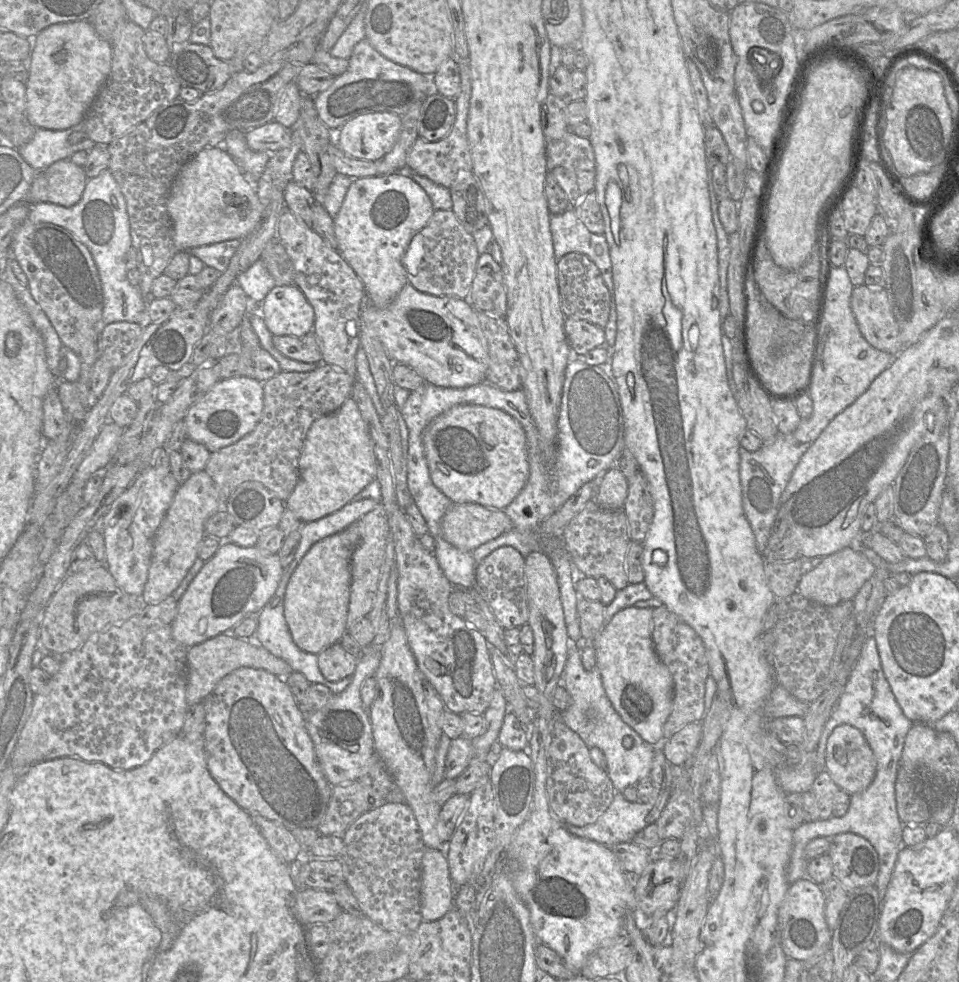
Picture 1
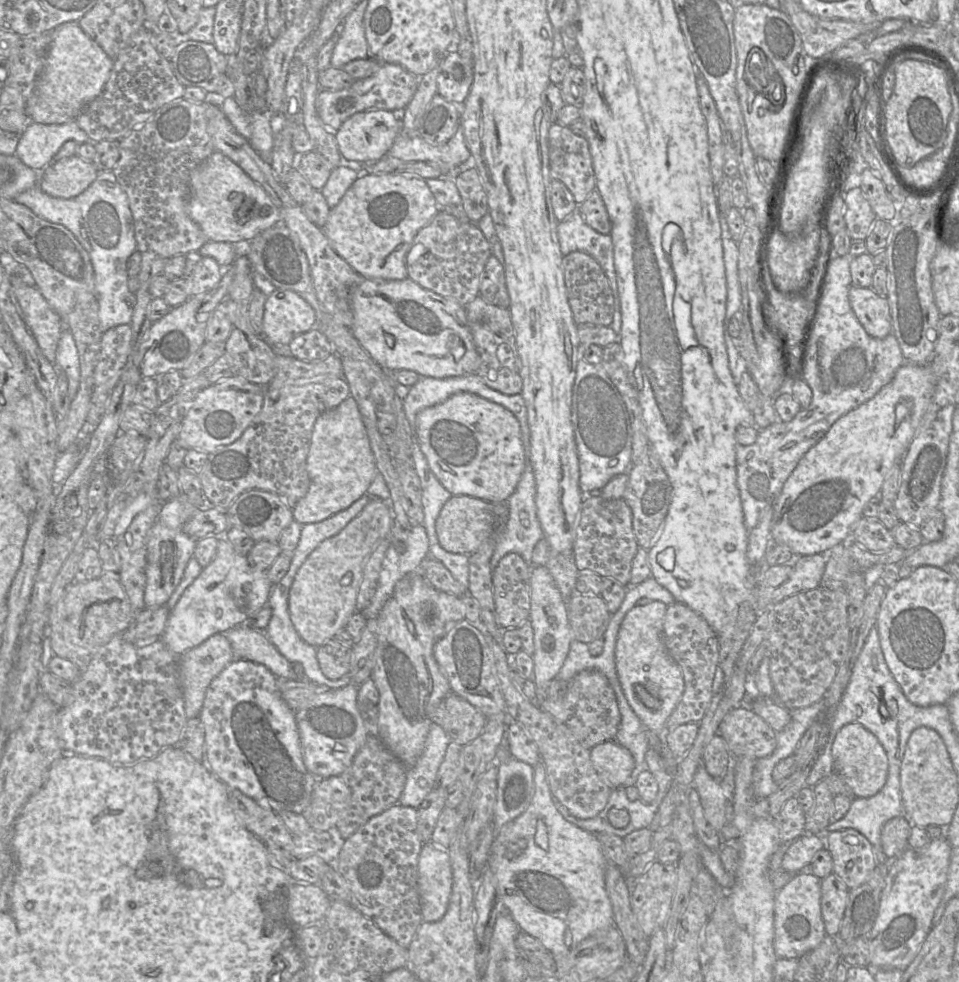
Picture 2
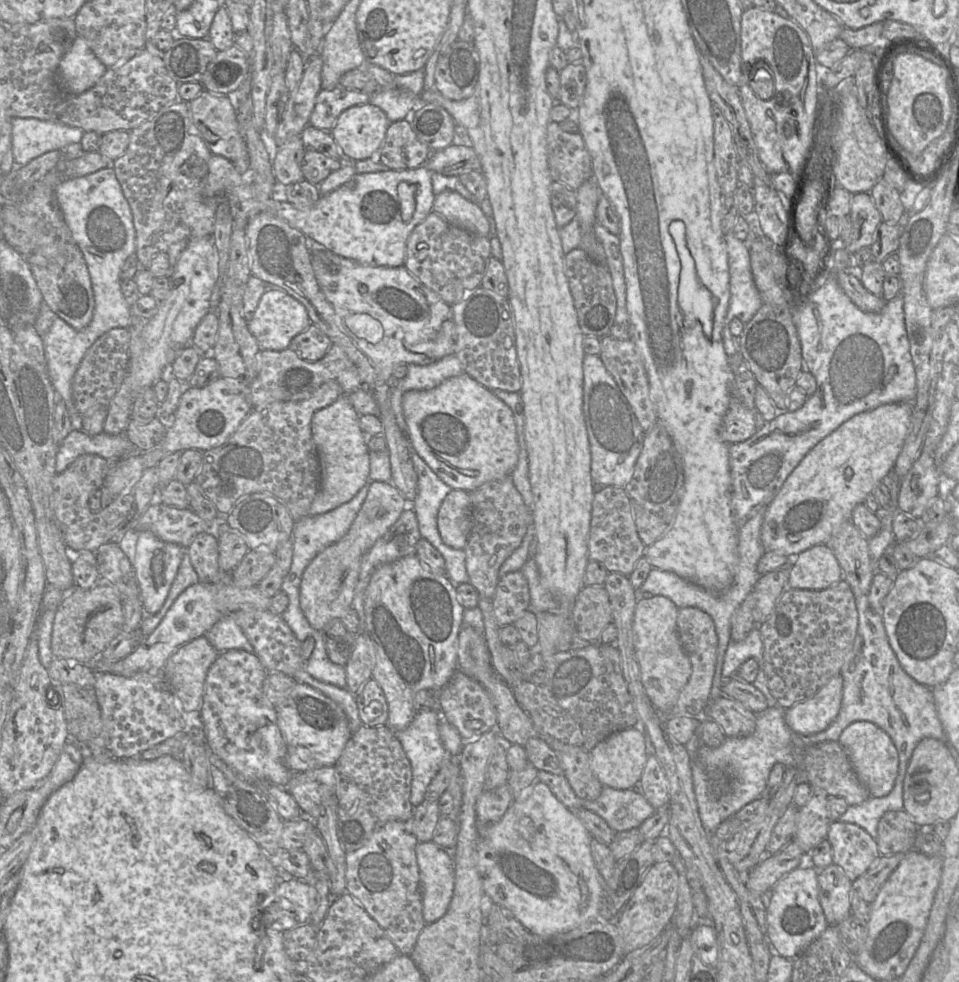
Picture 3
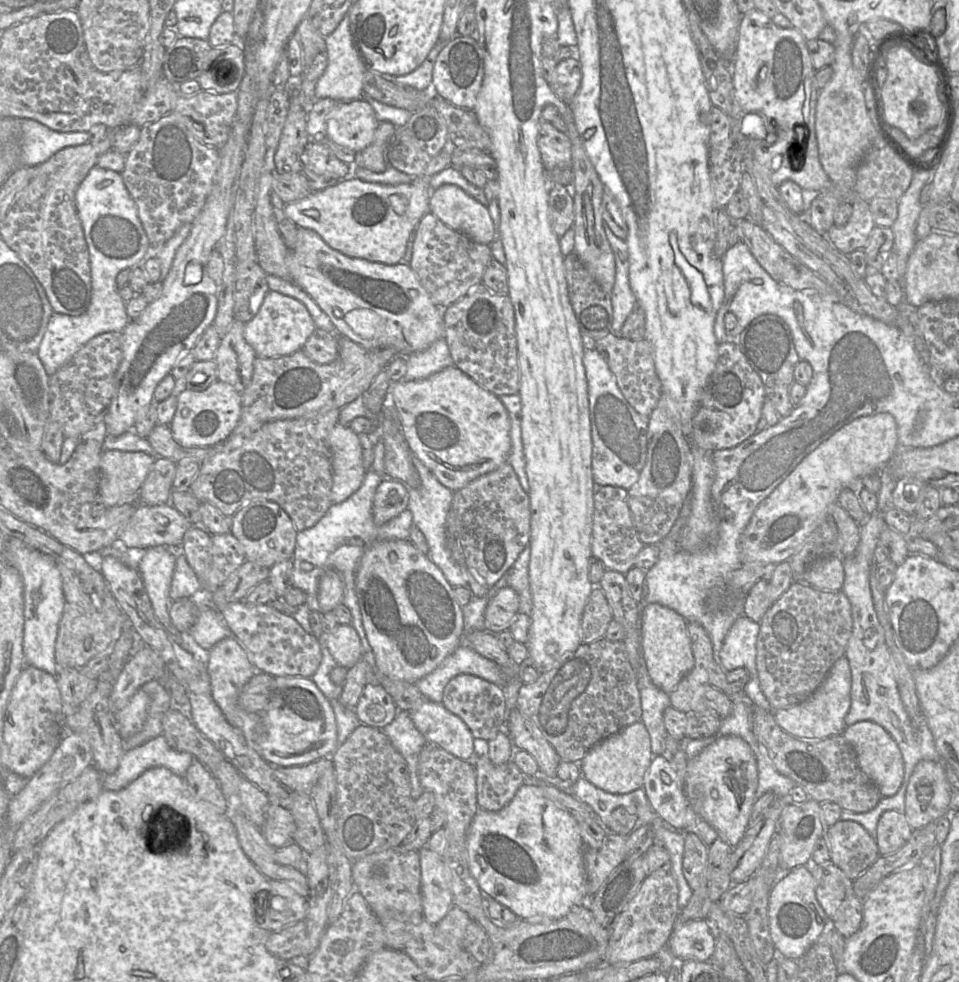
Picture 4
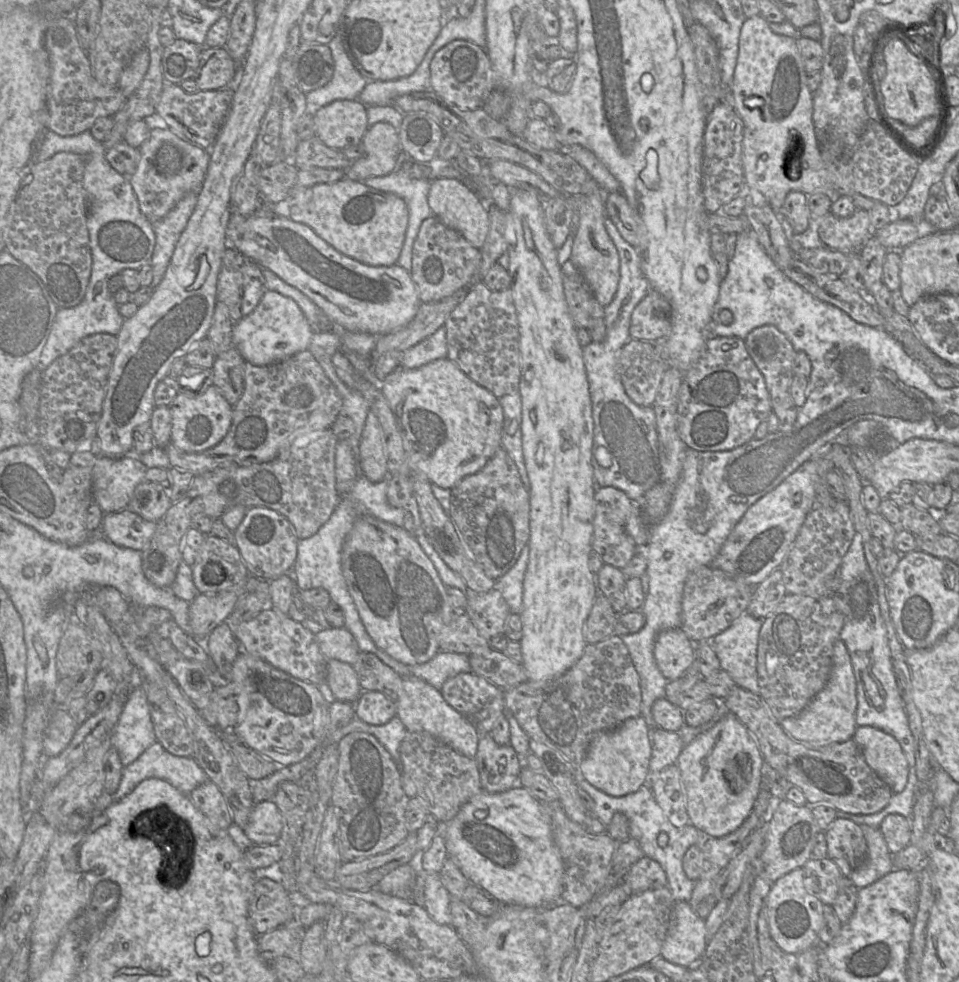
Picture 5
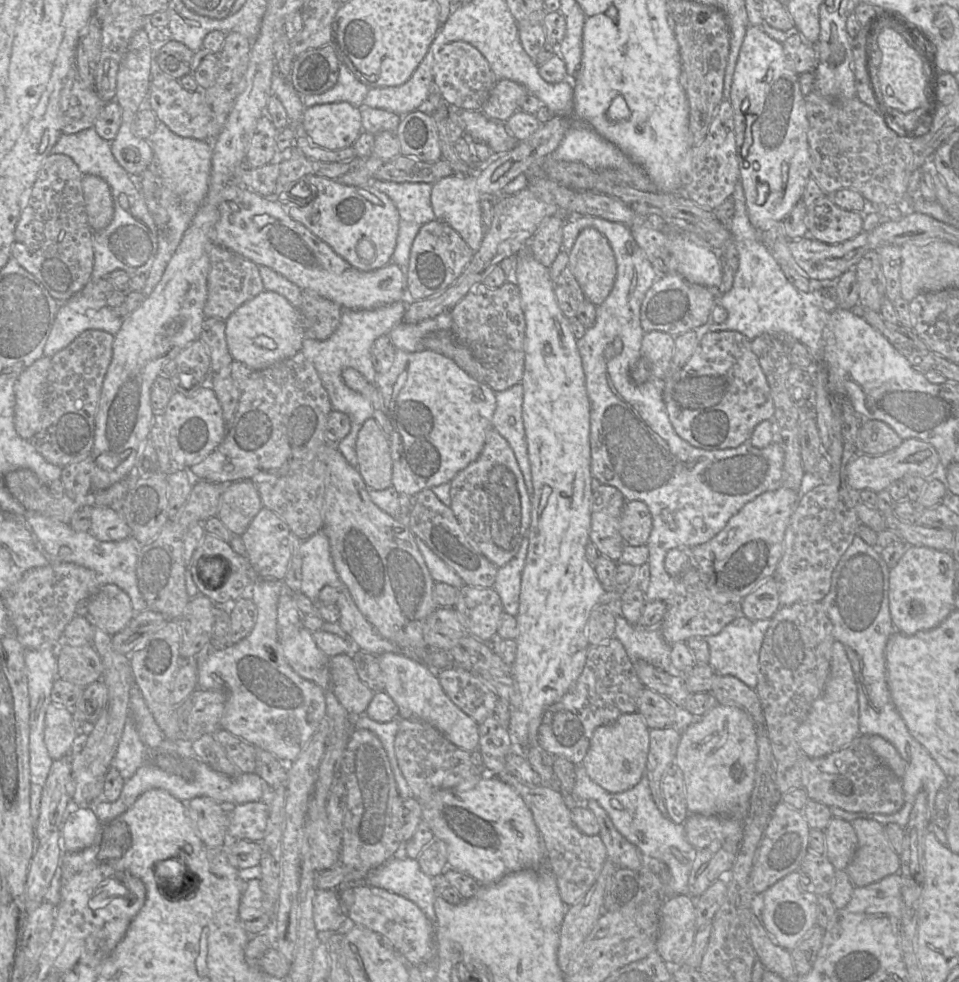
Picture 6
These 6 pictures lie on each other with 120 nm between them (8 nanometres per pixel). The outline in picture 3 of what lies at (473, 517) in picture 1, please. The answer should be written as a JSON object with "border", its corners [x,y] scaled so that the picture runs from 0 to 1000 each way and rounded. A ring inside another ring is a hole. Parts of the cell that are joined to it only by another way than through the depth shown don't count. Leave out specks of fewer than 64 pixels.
{"border":[[[470,499],[459,515],[456,535],[463,554],[473,559],[484,559],[491,538],[489,501]]]}

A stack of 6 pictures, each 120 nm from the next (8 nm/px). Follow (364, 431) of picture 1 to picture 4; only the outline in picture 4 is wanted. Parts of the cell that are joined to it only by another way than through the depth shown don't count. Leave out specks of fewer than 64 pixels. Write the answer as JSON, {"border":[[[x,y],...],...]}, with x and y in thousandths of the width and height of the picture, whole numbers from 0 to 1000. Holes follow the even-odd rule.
{"border":[[[351,431],[344,439],[345,510],[356,512],[371,501],[382,484],[377,455],[373,443],[364,434]]]}

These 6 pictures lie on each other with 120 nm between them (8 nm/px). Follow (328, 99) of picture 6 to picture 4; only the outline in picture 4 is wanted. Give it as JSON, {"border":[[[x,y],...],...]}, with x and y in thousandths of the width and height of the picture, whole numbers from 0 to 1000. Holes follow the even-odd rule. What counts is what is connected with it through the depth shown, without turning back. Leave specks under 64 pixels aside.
{"border":[[[364,11],[351,29],[344,36],[339,38],[339,43],[342,53],[342,66],[337,76],[330,84],[330,100],[345,100],[351,104],[367,103],[376,100],[380,97],[379,80],[383,68],[375,60],[368,46]]]}

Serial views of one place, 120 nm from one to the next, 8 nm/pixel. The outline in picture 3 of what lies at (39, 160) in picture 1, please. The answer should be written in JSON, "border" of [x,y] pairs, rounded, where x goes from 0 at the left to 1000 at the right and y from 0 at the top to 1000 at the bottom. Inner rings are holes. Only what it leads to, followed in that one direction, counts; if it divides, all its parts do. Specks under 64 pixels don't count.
{"border":[[[13,120],[13,154],[17,170],[24,170],[50,155],[84,145],[89,135],[62,124]]]}

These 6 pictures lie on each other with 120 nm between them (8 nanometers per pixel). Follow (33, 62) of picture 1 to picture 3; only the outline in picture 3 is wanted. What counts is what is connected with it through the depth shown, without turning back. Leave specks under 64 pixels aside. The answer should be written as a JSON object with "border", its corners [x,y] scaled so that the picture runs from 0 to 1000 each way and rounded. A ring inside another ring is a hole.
{"border":[[[80,37],[62,64],[60,84],[68,95],[82,97],[97,89],[111,71],[90,42]]]}

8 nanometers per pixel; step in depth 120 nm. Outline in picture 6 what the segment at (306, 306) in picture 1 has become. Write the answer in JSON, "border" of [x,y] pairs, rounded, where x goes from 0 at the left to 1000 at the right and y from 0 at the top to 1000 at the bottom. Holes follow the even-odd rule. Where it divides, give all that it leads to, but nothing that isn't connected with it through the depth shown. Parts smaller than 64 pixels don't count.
{"border":[[[274,295],[235,326],[235,342],[243,367],[263,376],[274,376],[314,358],[318,337],[309,313],[294,300]]]}

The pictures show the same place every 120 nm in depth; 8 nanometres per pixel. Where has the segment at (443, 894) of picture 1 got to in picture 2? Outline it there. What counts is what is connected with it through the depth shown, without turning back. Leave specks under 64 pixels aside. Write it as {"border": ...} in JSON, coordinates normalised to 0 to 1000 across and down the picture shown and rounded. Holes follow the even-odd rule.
{"border":[[[450,856],[441,858],[435,883],[439,933],[443,939],[461,936],[471,909],[472,890],[467,866]]]}

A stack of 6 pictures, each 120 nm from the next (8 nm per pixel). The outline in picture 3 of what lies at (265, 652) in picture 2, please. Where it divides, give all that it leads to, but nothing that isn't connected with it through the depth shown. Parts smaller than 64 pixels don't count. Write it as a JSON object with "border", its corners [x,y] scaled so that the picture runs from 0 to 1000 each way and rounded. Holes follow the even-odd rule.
{"border":[[[241,627],[231,628],[214,645],[213,649],[227,665],[242,661],[264,665],[263,657]],[[317,681],[310,683],[304,690],[311,696],[317,696],[326,700],[350,715],[358,722],[366,745],[370,745],[377,738],[371,717],[371,710],[361,701],[353,701],[337,696],[323,688]]]}

